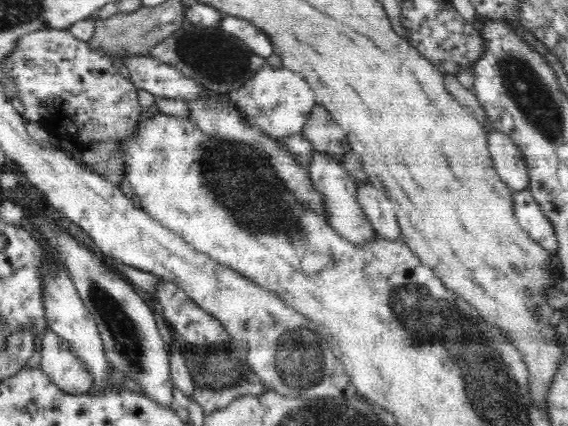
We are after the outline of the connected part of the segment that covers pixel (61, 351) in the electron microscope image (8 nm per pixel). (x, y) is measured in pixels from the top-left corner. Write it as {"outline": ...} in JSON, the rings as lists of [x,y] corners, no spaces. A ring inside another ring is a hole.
{"outline":[[[50,329],[42,339],[40,369],[66,394],[86,394],[96,385],[86,364]]]}

